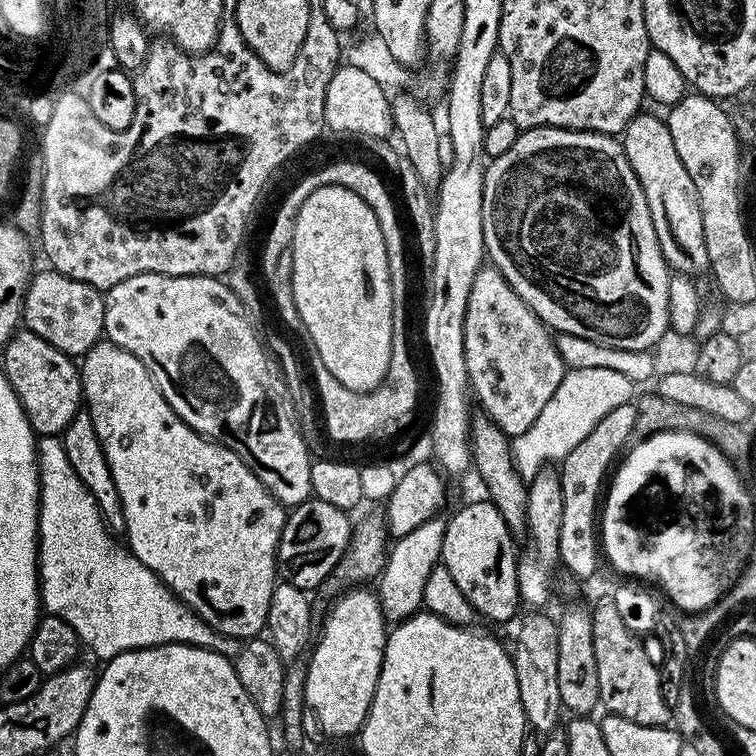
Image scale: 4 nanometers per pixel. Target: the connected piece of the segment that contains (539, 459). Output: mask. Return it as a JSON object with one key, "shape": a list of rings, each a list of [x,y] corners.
{"shape":[[[571,369],[565,371],[558,390],[554,390],[554,398],[546,402],[542,414],[534,418],[534,426],[526,430],[526,434],[515,437],[510,447],[516,461],[516,470],[521,474],[535,474],[545,467],[546,460],[558,462],[563,456],[570,454],[598,422],[614,410],[614,406],[622,406],[633,399],[634,383],[624,374],[610,369]]]}

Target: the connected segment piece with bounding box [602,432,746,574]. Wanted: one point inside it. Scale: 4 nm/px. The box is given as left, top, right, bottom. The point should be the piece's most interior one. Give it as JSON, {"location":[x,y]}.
{"location":[663,450]}

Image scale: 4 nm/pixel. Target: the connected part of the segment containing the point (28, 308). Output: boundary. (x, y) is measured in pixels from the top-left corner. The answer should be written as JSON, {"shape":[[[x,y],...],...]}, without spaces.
{"shape":[[[55,270],[47,271],[37,271],[29,279],[24,293],[23,323],[27,331],[38,334],[38,338],[46,338],[50,346],[62,350],[67,356],[81,358],[92,347],[93,351],[104,336],[105,293]]]}

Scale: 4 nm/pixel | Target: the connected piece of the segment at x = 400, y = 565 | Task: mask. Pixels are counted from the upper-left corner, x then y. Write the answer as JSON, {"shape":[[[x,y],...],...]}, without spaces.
{"shape":[[[432,517],[410,534],[399,537],[391,545],[387,562],[376,580],[376,597],[387,621],[407,620],[421,609],[426,579],[441,561],[442,538],[445,537],[446,524],[447,521],[443,517]]]}

